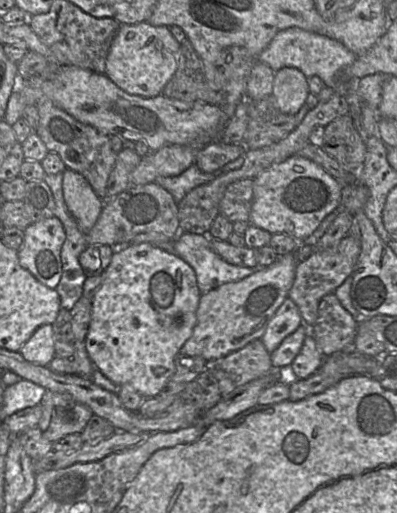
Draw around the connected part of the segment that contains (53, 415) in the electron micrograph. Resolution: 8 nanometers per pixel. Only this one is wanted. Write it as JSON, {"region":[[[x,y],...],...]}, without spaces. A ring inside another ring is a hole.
{"region":[[[46,391],[39,404],[42,408],[42,416],[38,427],[43,432],[44,437],[52,443],[69,434],[80,434],[93,416],[92,411],[87,406],[73,400],[68,394]]]}

